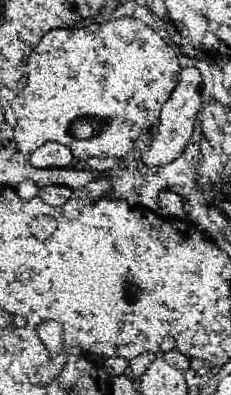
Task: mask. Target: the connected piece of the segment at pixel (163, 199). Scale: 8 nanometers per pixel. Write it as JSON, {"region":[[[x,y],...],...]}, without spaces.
{"region":[[[163,190],[163,192],[159,194],[159,208],[161,208],[161,212],[165,212],[165,214],[177,216],[177,214],[181,212],[181,198],[179,198],[177,194],[173,194],[173,192]]]}

